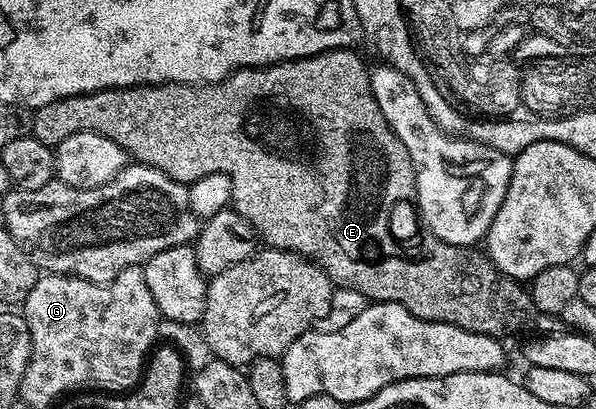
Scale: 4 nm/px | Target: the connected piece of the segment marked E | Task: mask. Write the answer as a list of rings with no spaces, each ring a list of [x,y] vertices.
[[[354,49],[322,51],[318,55],[309,55],[303,59],[283,59],[280,63],[271,63],[269,67],[244,67],[241,71],[233,71],[227,79],[221,79],[219,83],[148,83],[144,87],[113,87],[103,91],[93,91],[87,95],[69,95],[34,111],[33,136],[44,145],[55,148],[60,141],[64,141],[64,137],[72,137],[72,133],[77,131],[100,133],[108,137],[108,141],[116,141],[116,145],[120,145],[120,149],[124,149],[135,164],[163,171],[169,179],[187,185],[202,177],[208,177],[209,174],[226,174],[231,179],[230,203],[233,210],[238,211],[240,217],[244,217],[244,221],[254,226],[261,242],[267,248],[291,251],[293,255],[311,259],[329,277],[331,283],[356,289],[356,293],[364,293],[368,301],[404,305],[408,313],[424,321],[456,325],[460,329],[468,329],[472,333],[484,333],[496,340],[501,340],[502,335],[514,335],[517,331],[526,331],[534,322],[535,332],[557,332],[560,327],[559,320],[553,315],[540,314],[529,290],[519,280],[501,272],[486,253],[481,250],[478,252],[474,247],[457,247],[446,243],[424,229],[418,214],[418,190],[412,157],[408,157],[404,141],[396,137],[396,133],[380,111],[380,106],[377,105],[376,97],[372,93],[368,66],[366,67],[365,61],[356,52]]]

